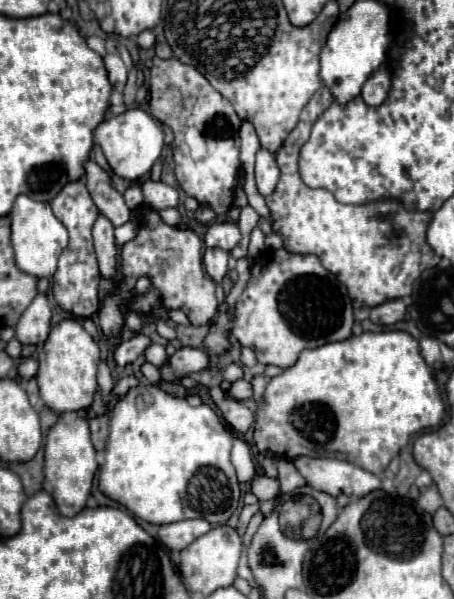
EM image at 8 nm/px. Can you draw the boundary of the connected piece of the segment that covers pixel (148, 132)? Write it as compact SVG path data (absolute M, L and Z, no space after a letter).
M130 108L128 112L114 116L114 118L106 118L96 130L94 130L94 138L98 142L98 146L102 148L110 168L114 170L114 174L118 174L120 178L134 182L126 192L124 192L124 200L128 204L130 210L138 208L144 200L142 194L142 184L138 184L138 180L142 180L144 176L150 174L152 166L156 164L156 160L162 154L164 148L164 130L160 128L160 122L156 122L148 112L138 110L138 108Z

